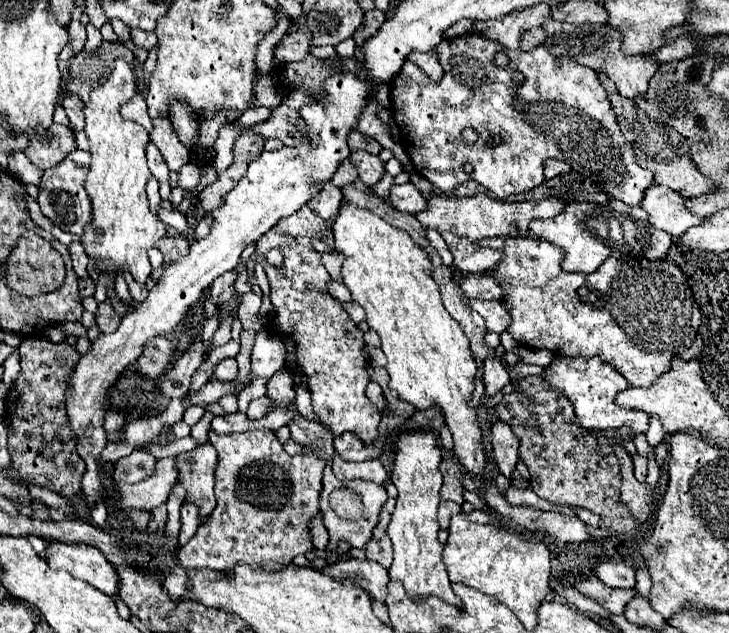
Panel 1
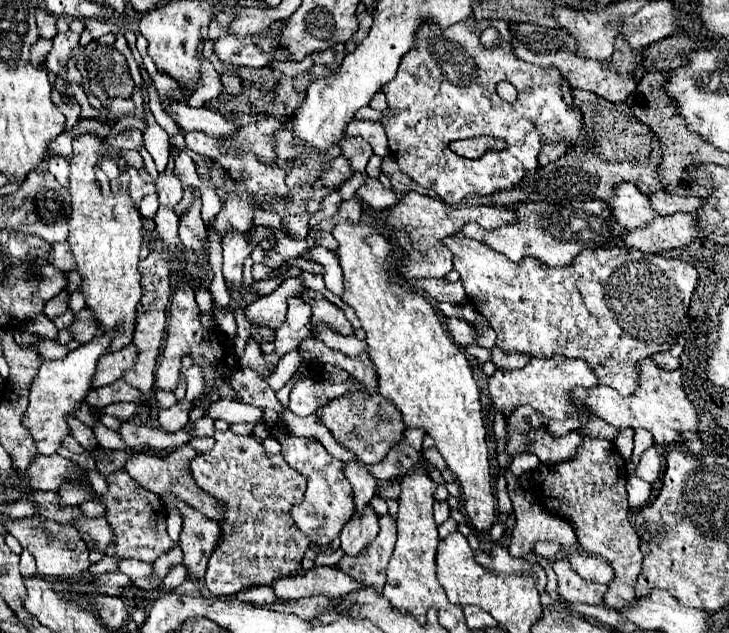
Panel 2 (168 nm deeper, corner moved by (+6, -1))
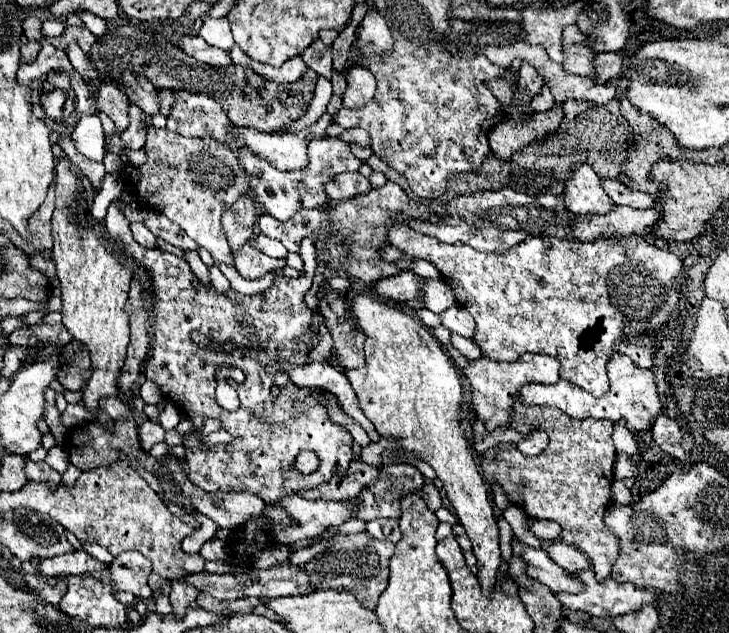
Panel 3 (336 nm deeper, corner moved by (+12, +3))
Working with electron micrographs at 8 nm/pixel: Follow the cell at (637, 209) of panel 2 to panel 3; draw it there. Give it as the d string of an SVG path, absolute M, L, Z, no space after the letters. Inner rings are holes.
M588 164L572 168L572 176L566 180L562 198L566 208L574 214L606 214L614 208L612 200L600 186L600 176Z

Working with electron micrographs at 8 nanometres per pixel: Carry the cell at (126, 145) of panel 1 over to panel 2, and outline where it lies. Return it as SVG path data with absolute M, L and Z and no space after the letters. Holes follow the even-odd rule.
M88 132L74 140L74 156L70 160L70 196L72 196L72 214L68 220L70 234L68 242L78 264L78 274L82 276L82 292L86 304L96 314L102 332L116 328L122 320L126 332L112 342L112 350L124 348L132 340L136 304L140 300L140 272L138 272L138 254L144 238L142 216L138 206L130 198L130 176L126 172L128 162L120 150L114 150L106 138ZM102 158L110 158L118 164L120 170L120 190L112 198L104 198L102 188L94 180L94 168Z

